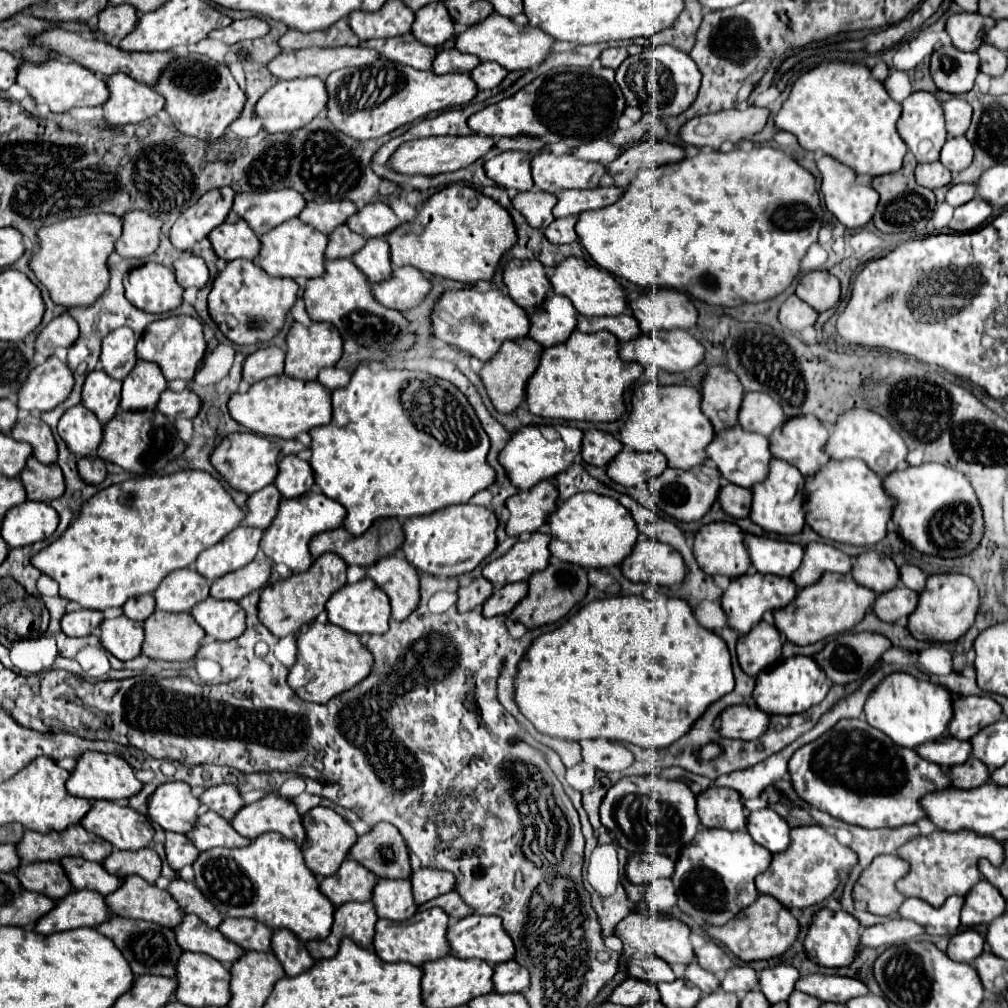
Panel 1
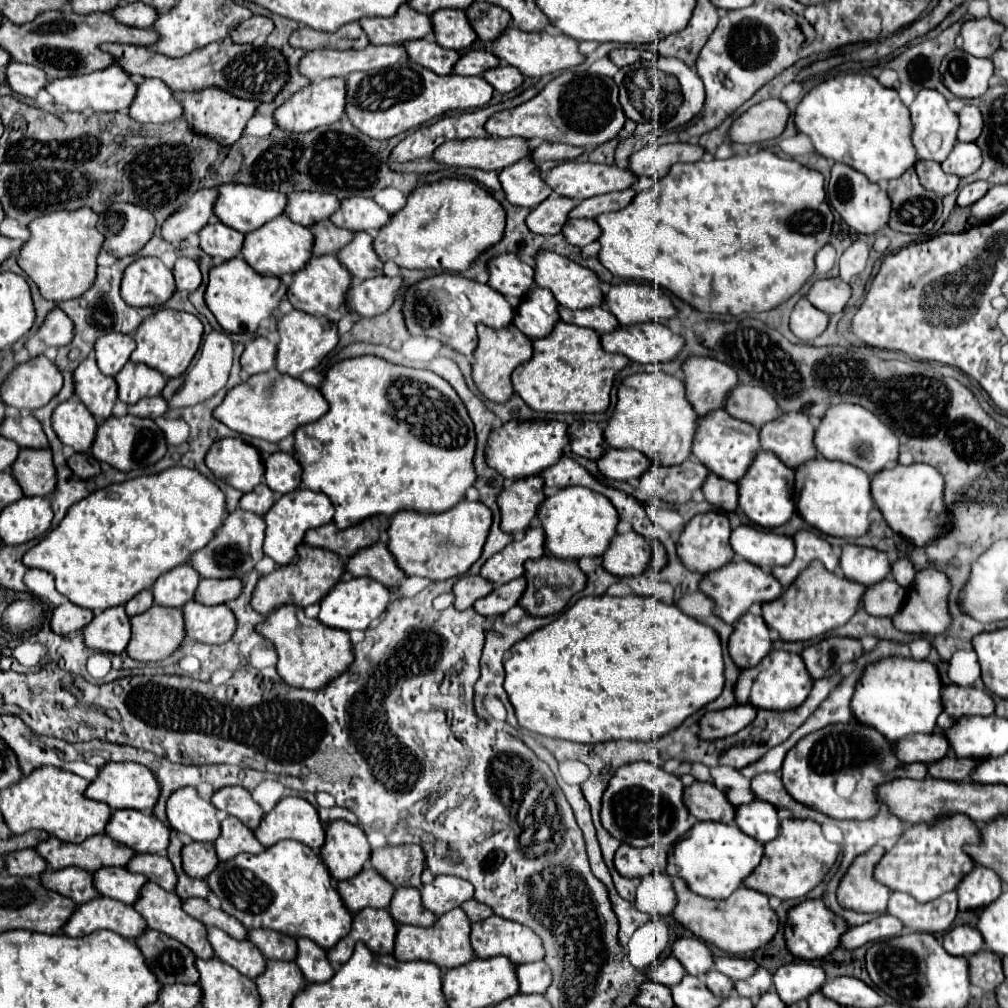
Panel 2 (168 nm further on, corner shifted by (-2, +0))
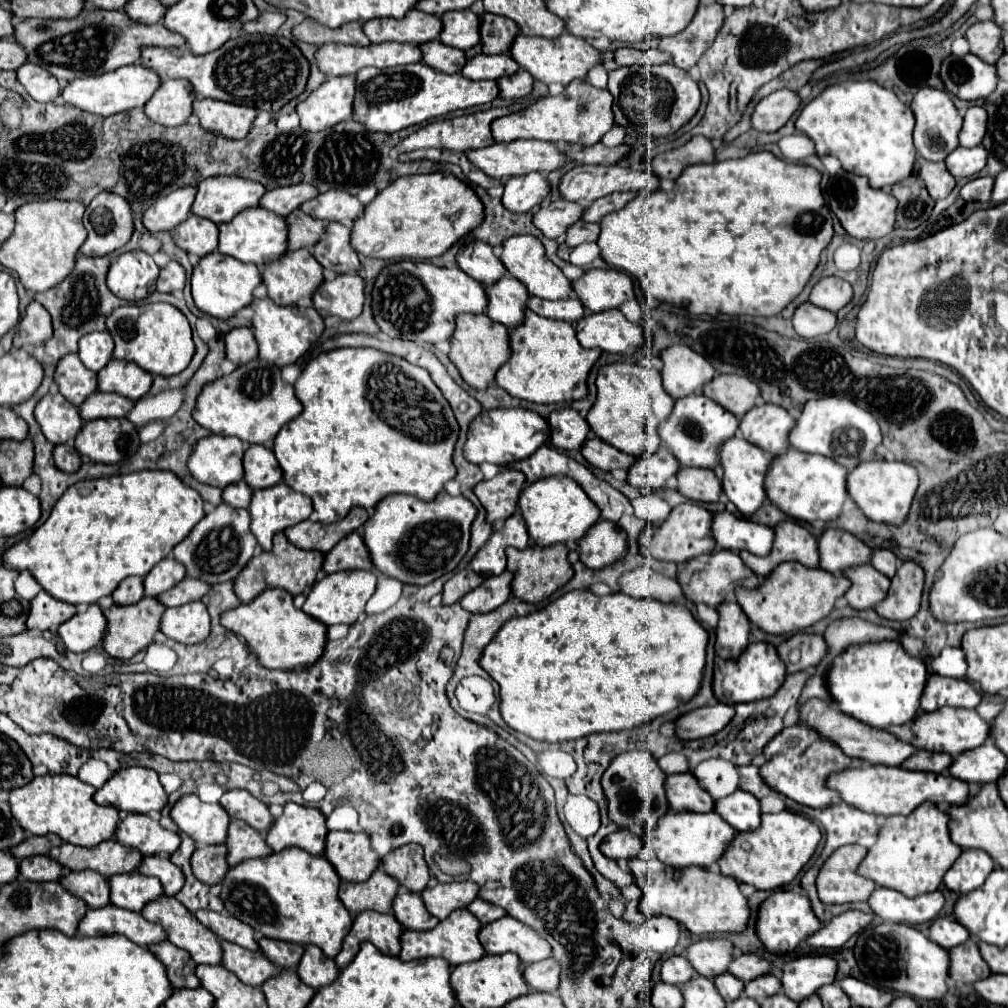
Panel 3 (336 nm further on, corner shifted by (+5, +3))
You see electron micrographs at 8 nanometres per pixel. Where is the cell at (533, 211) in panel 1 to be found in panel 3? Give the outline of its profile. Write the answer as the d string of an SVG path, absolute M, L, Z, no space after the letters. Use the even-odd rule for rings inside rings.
M557 200L557 202L543 202L537 210L533 210L535 226L551 240L563 236L575 222L583 216L583 206L577 202Z

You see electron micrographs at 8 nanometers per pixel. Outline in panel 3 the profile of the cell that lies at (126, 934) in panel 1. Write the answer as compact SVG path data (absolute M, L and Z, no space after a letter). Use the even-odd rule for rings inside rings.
M169 940L155 944L155 946L149 946L149 950L155 952L155 956L167 966L167 974L169 974L169 980L171 980L175 990L179 990L179 988L199 988L201 986L199 978L195 976L197 964L191 962L191 956L185 950L177 948Z

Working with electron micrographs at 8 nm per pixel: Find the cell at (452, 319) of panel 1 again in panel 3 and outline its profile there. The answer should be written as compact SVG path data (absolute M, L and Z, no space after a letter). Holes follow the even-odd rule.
M399 260L387 264L375 278L371 290L371 310L379 330L391 338L439 342L449 340L455 314L483 314L487 306L485 288L459 268L441 268L429 262Z

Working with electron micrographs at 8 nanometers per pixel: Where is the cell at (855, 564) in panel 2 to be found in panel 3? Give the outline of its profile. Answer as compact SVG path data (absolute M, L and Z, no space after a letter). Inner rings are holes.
M827 528L819 538L819 566L831 574L867 564L869 560L871 548L847 530Z

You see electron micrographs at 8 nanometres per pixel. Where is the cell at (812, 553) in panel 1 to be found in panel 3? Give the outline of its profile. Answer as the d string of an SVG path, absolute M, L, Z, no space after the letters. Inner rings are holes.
M779 522L775 528L775 540L773 548L767 556L755 556L747 550L741 550L739 556L741 560L761 578L765 578L775 566L779 566L785 560L799 562L807 568L817 568L819 566L819 550L817 550L817 540L811 536L809 530L799 526L797 522Z

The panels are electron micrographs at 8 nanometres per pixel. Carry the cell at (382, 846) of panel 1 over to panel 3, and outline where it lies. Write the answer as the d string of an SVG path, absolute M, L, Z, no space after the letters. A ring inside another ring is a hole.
M401 846L383 856L383 870L393 876L403 890L423 892L429 882L429 868L421 846Z

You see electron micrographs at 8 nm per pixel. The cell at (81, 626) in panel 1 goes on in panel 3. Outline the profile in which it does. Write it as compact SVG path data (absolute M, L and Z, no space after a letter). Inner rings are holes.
M39 592L31 604L29 604L29 614L25 620L27 628L37 628L37 630L51 630L55 632L59 624L63 624L67 618L75 614L75 606L67 602L59 602L51 598L47 592Z

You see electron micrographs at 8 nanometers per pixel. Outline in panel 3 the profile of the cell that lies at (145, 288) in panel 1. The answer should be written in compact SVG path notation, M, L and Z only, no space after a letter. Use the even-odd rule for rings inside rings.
M131 250L121 254L107 272L109 290L129 302L147 298L155 290L159 268L143 250Z

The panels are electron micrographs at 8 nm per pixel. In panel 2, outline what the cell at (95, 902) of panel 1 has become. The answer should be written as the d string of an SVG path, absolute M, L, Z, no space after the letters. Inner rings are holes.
M98 895L74 909L62 927L62 933L68 937L84 937L100 929L108 929L126 939L134 939L146 929L146 921L142 921L132 905Z

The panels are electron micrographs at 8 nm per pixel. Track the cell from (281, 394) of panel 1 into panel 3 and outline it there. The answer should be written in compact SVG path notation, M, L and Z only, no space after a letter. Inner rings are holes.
M255 358L235 368L229 376L221 376L205 384L197 396L193 420L213 434L235 436L249 444L263 444L273 440L281 426L299 416L301 410L303 406L299 406L299 400L295 398L293 384L283 382L281 370L261 358Z

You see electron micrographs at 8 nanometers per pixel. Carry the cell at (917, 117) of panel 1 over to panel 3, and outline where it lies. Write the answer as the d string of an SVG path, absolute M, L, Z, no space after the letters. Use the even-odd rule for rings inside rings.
M923 86L913 96L911 110L917 118L917 124L913 130L913 142L915 142L917 154L923 156L925 160L931 160L931 162L943 162L959 146L957 136L959 136L961 126L963 126L963 116L957 112L957 108L947 92L931 88L931 86Z

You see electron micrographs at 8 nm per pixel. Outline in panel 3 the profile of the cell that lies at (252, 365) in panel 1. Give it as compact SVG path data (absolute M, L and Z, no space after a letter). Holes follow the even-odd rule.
M233 328L223 336L225 340L225 356L241 366L257 358L257 346L255 346L255 336L251 328Z

